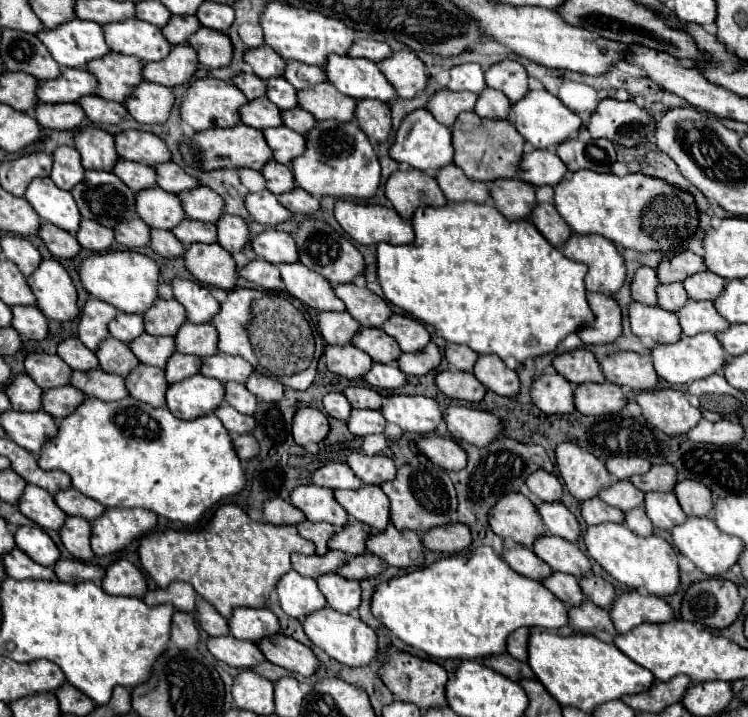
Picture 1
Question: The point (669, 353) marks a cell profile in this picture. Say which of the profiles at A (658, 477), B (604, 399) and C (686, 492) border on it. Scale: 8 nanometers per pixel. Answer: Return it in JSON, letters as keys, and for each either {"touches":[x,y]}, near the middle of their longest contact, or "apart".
{"A":"apart","B":"apart","C":"apart"}

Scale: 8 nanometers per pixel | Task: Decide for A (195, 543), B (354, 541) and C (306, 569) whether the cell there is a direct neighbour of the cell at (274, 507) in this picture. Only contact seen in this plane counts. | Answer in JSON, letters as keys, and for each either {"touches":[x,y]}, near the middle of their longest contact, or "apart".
{"A":{"touches":[278,525]},"B":"apart","C":"apart"}

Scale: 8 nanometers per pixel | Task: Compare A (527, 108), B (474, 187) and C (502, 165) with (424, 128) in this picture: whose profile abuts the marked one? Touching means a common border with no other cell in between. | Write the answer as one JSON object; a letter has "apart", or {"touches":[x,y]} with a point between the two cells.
{"A":"apart","B":{"touches":[442,168]},"C":{"touches":[452,145]}}

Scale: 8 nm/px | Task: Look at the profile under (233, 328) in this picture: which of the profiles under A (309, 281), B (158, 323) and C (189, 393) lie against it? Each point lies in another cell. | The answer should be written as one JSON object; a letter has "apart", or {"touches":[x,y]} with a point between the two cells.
{"A":"apart","B":"apart","C":"apart"}

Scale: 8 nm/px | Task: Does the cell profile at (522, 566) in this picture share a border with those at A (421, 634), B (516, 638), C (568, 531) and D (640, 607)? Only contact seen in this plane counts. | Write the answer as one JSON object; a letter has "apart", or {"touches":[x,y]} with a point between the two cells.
{"A":{"touches":[518,572]},"B":"apart","C":"apart","D":"apart"}

